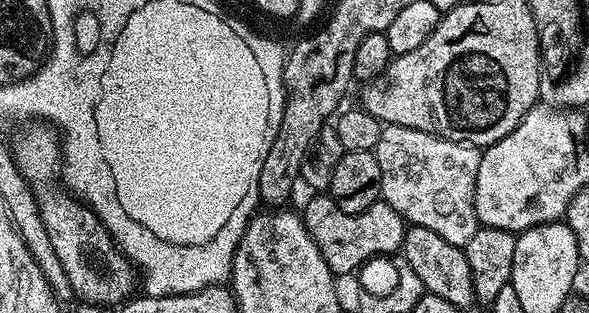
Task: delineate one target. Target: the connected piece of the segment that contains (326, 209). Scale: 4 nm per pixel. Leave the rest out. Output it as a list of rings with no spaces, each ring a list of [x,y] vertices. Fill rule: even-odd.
[[[319,193],[311,198],[315,199],[309,200],[307,211],[304,210],[302,212],[303,223],[309,229],[317,249],[321,249],[321,257],[325,257],[329,269],[337,277],[343,277],[343,275],[349,274],[350,271],[352,273],[358,272],[367,259],[375,256],[391,257],[402,248],[403,236],[405,234],[405,220],[397,213],[397,210],[391,208],[384,201],[369,205],[369,209],[365,209],[361,213],[345,213],[331,200],[330,194]]]

